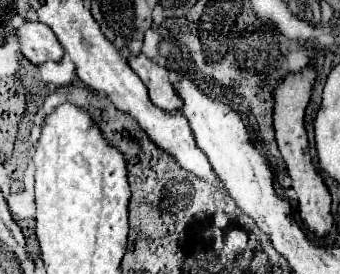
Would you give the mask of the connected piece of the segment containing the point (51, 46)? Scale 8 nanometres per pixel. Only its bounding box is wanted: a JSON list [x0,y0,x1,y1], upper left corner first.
[16,21,64,65]

